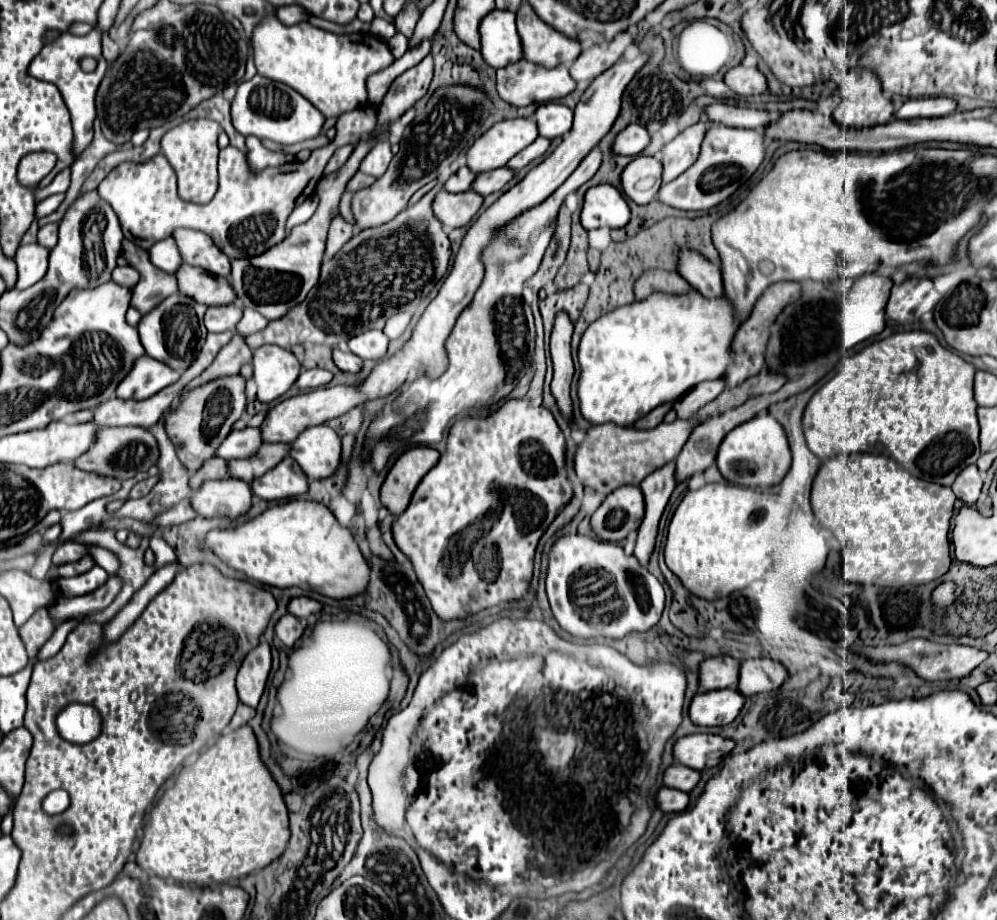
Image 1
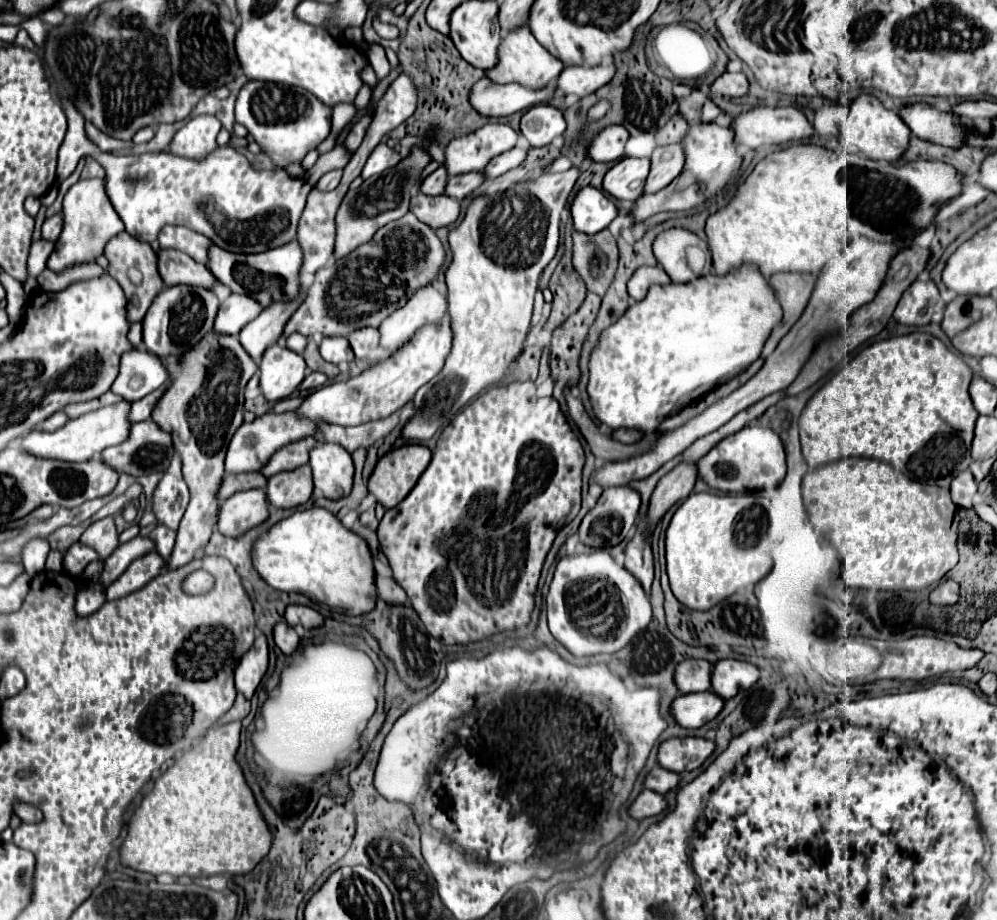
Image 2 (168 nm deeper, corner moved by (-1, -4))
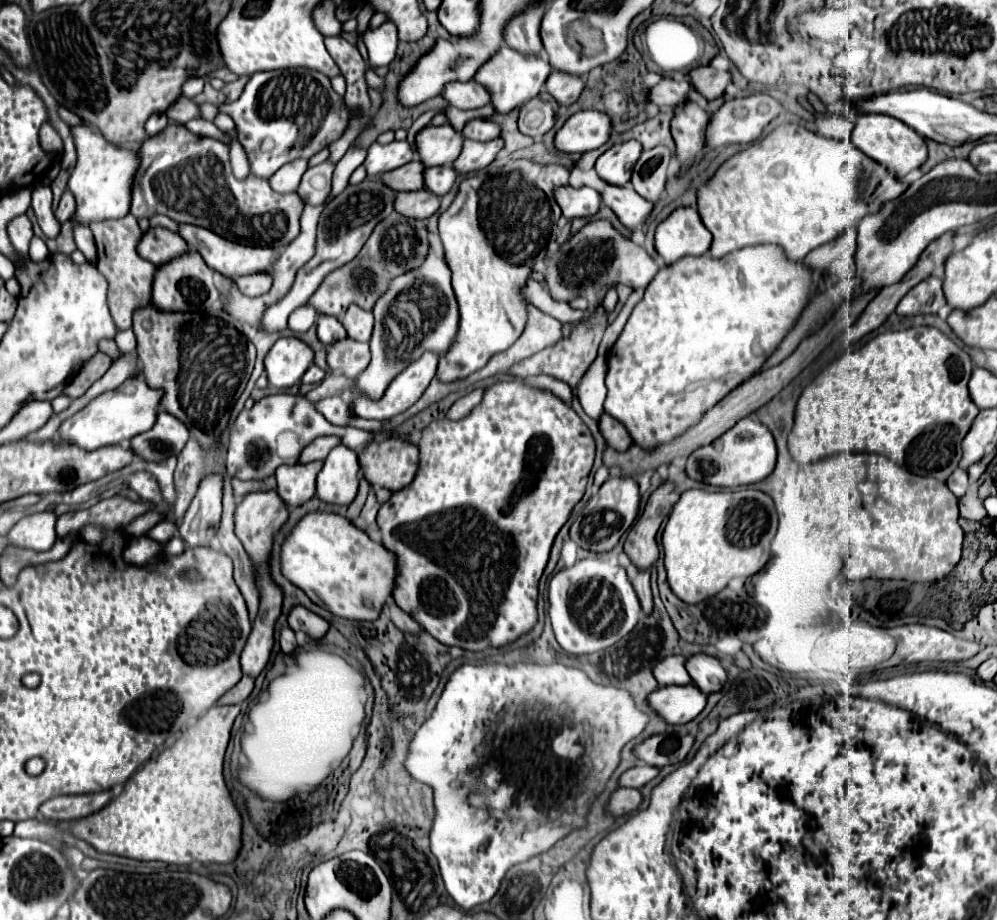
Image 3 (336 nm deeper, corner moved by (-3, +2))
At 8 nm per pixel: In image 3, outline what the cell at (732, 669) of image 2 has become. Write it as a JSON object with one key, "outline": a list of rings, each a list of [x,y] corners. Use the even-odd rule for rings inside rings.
{"outline":[[[692,655],[686,659],[688,675],[692,677],[692,683],[696,683],[702,693],[714,693],[720,691],[722,683],[726,681],[726,669],[722,663],[710,655]]]}

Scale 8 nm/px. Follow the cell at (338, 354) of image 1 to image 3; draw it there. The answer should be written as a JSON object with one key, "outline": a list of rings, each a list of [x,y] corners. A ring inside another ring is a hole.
{"outline":[[[322,313],[318,315],[318,337],[324,345],[330,345],[338,339],[346,337],[346,331],[342,327],[342,323],[336,317],[324,317]]]}

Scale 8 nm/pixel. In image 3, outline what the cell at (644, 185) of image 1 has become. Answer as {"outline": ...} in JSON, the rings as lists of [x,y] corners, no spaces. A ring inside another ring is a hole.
{"outline":[[[634,139],[630,141],[622,141],[618,145],[612,145],[608,151],[604,151],[598,159],[596,159],[596,173],[600,175],[600,179],[604,179],[610,185],[626,185],[632,177],[632,167],[638,161],[642,153],[642,145]]]}

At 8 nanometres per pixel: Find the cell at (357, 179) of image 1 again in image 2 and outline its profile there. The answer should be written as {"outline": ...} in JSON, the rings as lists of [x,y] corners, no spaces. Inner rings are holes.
{"outline":[[[336,169],[336,171],[330,171],[330,173],[326,173],[320,181],[318,181],[318,189],[322,189],[322,191],[332,191],[332,189],[336,189],[338,187],[338,183],[340,183],[340,179],[342,179],[342,169]]]}

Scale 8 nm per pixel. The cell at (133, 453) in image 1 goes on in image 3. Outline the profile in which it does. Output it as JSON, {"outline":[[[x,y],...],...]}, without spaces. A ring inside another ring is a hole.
{"outline":[[[158,411],[156,425],[146,433],[136,435],[130,441],[130,447],[144,461],[162,461],[170,455],[178,455],[188,437],[188,427],[180,419],[172,417],[168,411]]]}

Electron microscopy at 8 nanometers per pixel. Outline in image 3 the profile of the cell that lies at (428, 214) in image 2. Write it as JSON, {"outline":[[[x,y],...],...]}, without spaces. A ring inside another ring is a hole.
{"outline":[[[426,189],[412,193],[398,193],[394,201],[394,211],[412,219],[428,219],[432,213],[438,211],[438,207],[440,207],[438,197]]]}

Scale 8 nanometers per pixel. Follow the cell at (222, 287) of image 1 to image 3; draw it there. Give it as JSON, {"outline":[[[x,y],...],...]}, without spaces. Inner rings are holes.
{"outline":[[[148,229],[144,237],[140,239],[140,245],[136,247],[140,257],[148,259],[156,267],[186,253],[188,245],[182,241],[178,233],[172,233],[168,229]]]}

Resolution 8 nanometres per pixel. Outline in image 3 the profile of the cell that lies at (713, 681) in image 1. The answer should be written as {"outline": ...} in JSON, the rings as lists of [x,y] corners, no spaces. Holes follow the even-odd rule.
{"outline":[[[672,655],[664,657],[660,663],[652,667],[652,675],[656,677],[658,685],[688,685],[692,679],[684,669],[684,657]]]}

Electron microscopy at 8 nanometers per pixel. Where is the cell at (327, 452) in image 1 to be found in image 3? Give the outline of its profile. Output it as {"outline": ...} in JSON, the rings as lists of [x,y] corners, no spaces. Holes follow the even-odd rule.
{"outline":[[[344,445],[334,447],[318,473],[316,495],[332,505],[350,505],[358,493],[358,471],[356,451]]]}

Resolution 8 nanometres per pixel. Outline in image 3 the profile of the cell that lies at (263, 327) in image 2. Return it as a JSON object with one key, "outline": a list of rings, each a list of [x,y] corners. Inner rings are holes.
{"outline":[[[366,177],[362,183],[358,185],[348,185],[336,199],[332,199],[326,207],[324,207],[324,213],[320,215],[320,221],[318,221],[318,233],[316,233],[316,253],[312,257],[312,261],[308,261],[304,267],[298,269],[296,273],[296,281],[292,285],[292,289],[288,291],[288,295],[274,303],[264,315],[262,319],[262,325],[264,325],[264,331],[268,333],[282,333],[288,325],[288,315],[304,305],[312,295],[314,291],[320,287],[320,283],[324,281],[324,277],[342,267],[344,263],[352,261],[358,251],[364,247],[366,239],[370,237],[372,229],[378,225],[378,221],[382,221],[384,217],[388,217],[392,213],[392,203],[394,203],[394,197],[396,197],[396,191],[388,189],[384,183],[378,181],[378,177]]]}

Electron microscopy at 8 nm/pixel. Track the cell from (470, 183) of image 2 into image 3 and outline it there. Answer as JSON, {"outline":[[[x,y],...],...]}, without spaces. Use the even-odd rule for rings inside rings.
{"outline":[[[450,165],[424,169],[424,189],[428,189],[430,193],[434,193],[438,197],[442,197],[450,191],[454,179],[456,179],[456,171]]]}

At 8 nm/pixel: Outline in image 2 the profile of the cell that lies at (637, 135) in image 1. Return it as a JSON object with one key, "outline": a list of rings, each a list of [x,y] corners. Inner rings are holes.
{"outline":[[[610,125],[602,129],[594,141],[588,147],[588,155],[594,161],[604,161],[604,163],[614,163],[624,157],[624,145],[628,141],[630,133],[622,125]]]}

